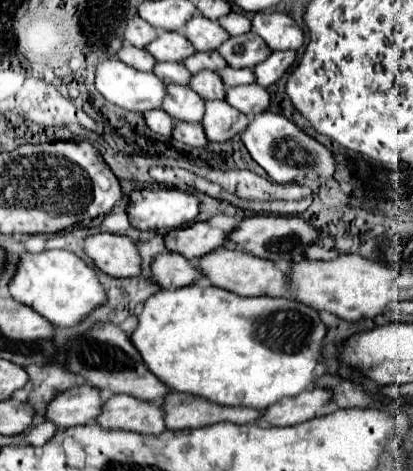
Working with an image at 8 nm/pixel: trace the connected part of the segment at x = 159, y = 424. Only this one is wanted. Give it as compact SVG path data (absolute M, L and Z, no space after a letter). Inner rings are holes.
M131 395L109 397L97 423L105 429L127 429L145 435L159 435L167 429L163 407L139 401Z

